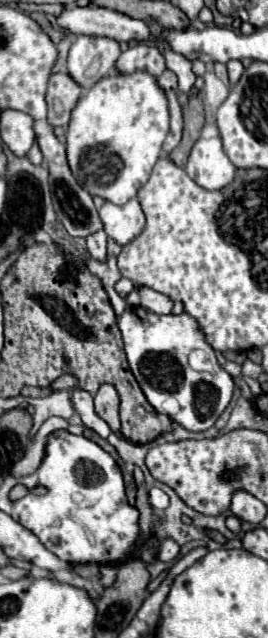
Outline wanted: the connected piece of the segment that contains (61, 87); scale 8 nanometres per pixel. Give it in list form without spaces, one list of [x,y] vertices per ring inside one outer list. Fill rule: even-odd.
[[[52,73],[46,89],[48,103],[48,123],[50,125],[66,125],[70,121],[70,109],[74,101],[78,101],[82,87],[68,73]]]

